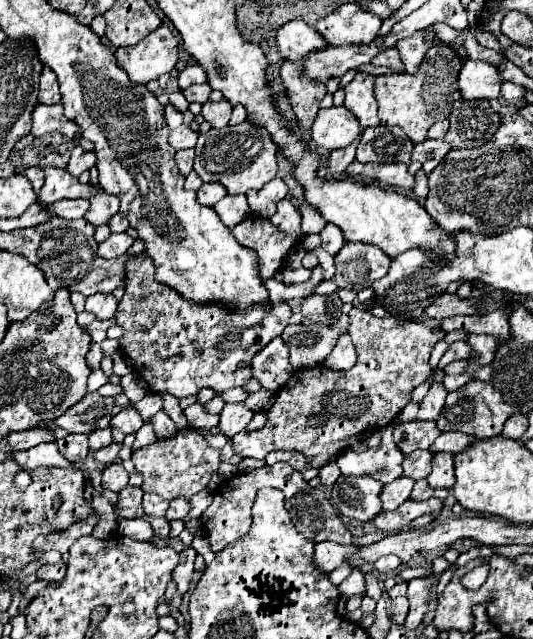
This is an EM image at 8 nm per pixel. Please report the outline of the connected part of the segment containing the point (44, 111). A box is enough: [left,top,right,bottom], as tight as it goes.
[31,104,77,138]

